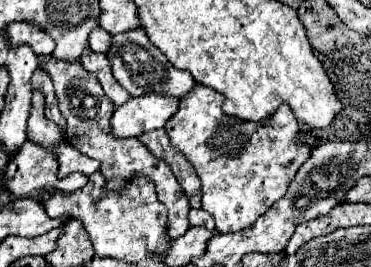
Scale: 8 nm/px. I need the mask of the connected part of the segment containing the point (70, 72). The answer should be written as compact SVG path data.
M53 56L47 58L41 68L53 80L55 94L59 100L59 110L67 120L67 142L71 146L75 146L81 154L91 156L91 158L101 162L101 172L107 178L107 188L109 190L123 188L127 184L127 180L131 180L135 174L145 174L147 178L151 178L155 182L159 202L163 202L169 210L169 222L167 222L169 238L175 240L183 232L187 232L189 230L187 214L191 208L189 208L189 202L187 202L183 188L179 186L177 178L171 172L171 166L167 162L151 156L151 152L137 138L115 140L115 136L111 136L111 116L115 112L115 106L103 94L103 88L99 84L97 76L87 72L81 62L71 64L65 60L55 60Z

